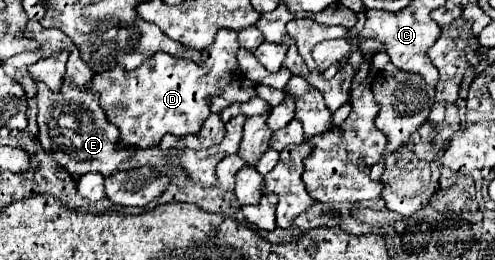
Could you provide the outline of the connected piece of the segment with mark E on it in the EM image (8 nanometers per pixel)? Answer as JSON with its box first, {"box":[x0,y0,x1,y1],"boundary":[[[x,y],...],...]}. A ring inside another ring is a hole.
{"box":[36,83,136,177],"boundary":[[[38,83],[38,93],[36,93],[36,103],[38,103],[38,139],[44,147],[44,151],[56,161],[60,163],[70,175],[74,177],[80,177],[80,175],[86,175],[86,173],[102,173],[104,177],[110,177],[114,171],[118,171],[118,165],[128,161],[130,157],[136,155],[136,151],[130,147],[130,149],[118,149],[118,139],[120,139],[120,133],[114,125],[110,125],[104,117],[104,111],[100,109],[98,105],[98,99],[94,95],[90,95],[86,89],[76,89],[76,87],[68,87],[68,83],[62,83],[60,91],[54,93],[50,91],[44,83]],[[66,113],[80,113],[78,115],[78,123],[76,127],[70,129],[68,125],[68,131],[66,131]]]}

